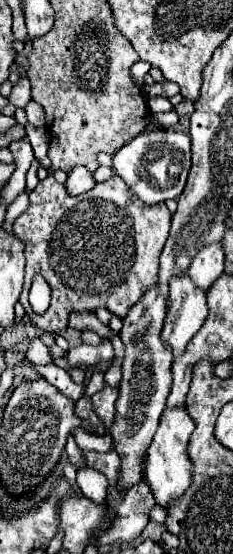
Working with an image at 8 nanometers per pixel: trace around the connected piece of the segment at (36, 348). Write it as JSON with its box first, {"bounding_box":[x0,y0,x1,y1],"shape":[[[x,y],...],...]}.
{"bounding_box":[25,338,53,366],"shape":[[[39,338],[30,342],[29,348],[25,352],[25,357],[37,365],[45,366],[53,363],[48,347]]]}

